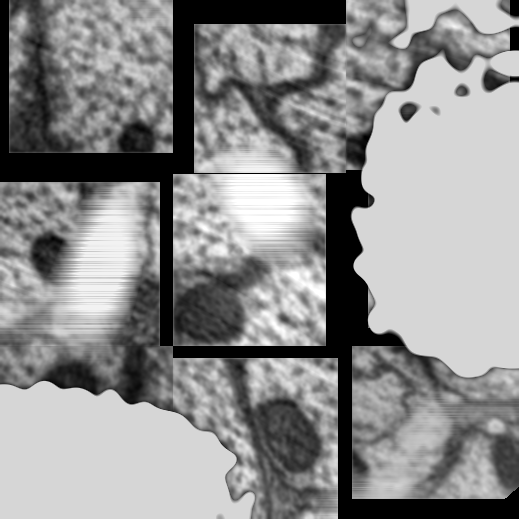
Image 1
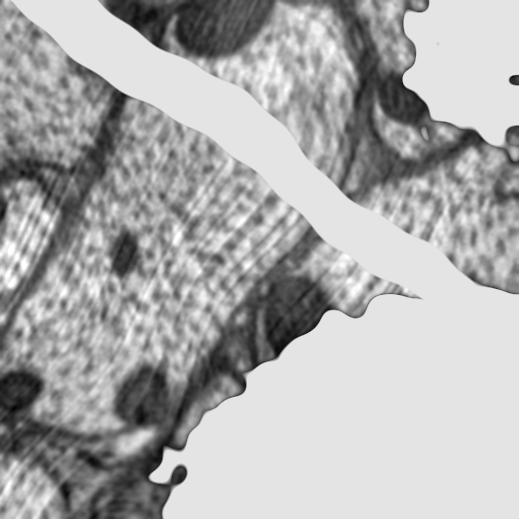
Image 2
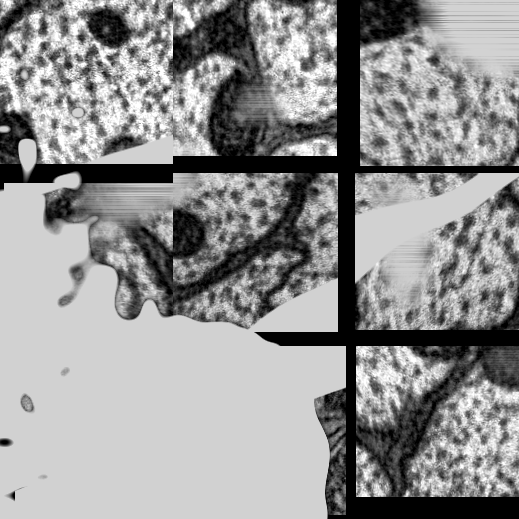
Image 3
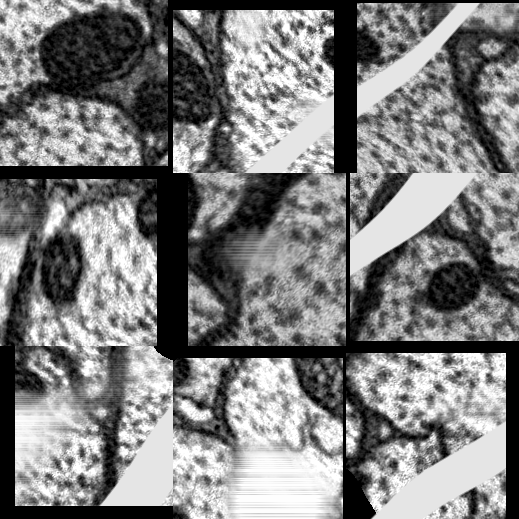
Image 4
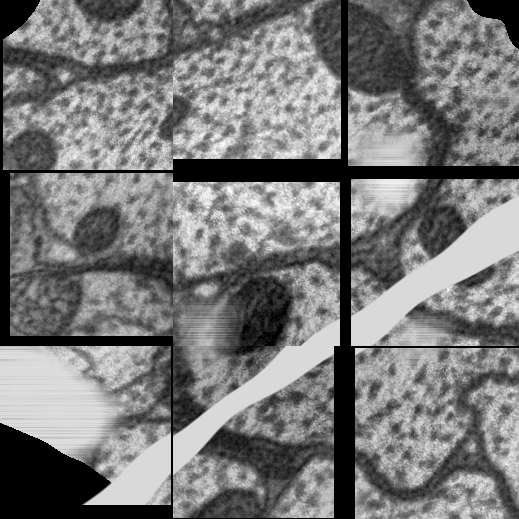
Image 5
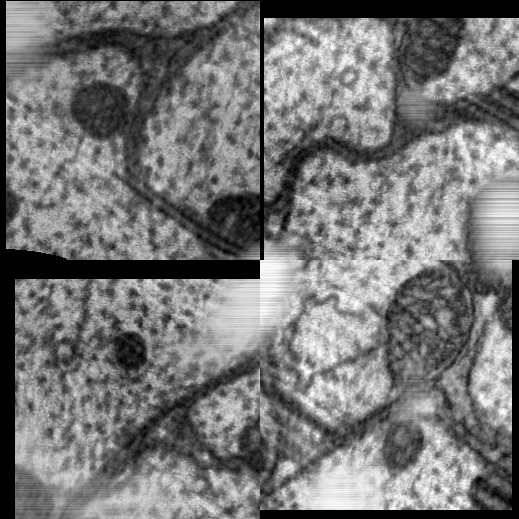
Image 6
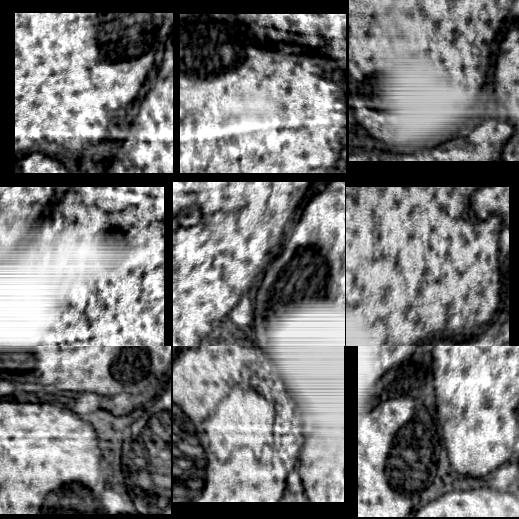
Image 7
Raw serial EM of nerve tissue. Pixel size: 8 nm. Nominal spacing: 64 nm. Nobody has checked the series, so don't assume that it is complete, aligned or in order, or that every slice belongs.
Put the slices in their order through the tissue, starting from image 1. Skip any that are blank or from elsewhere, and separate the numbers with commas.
1, 3, 7, 6, 5, 2, 4

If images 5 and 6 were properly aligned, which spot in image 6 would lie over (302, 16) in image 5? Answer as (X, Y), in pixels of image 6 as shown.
(61, 495)

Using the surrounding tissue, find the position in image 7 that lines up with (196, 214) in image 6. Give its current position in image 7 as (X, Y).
(263, 52)

